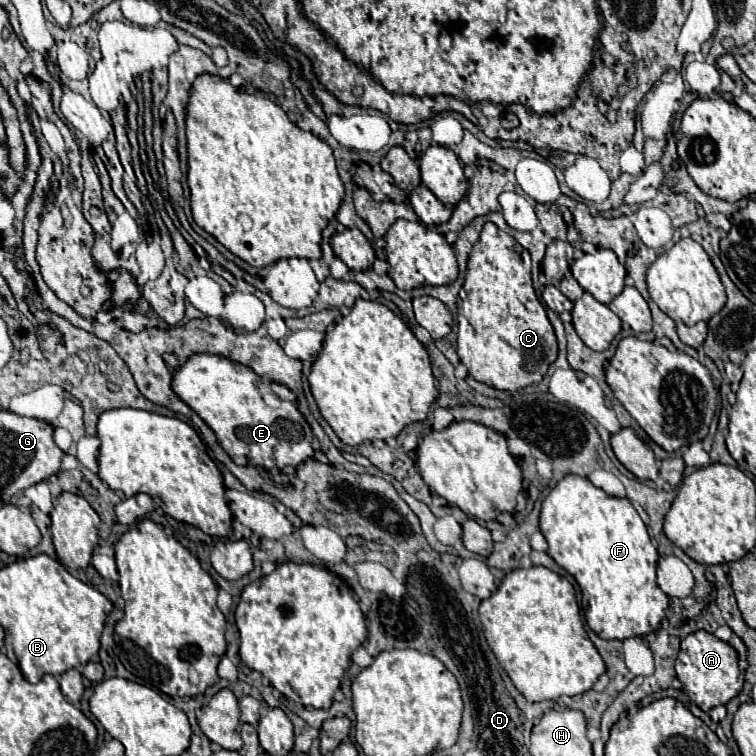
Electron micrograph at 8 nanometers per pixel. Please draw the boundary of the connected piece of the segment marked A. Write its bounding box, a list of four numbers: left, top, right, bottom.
[675,630,744,712]

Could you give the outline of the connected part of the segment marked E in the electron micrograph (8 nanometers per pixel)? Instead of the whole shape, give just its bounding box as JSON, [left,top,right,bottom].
[171,354,313,470]

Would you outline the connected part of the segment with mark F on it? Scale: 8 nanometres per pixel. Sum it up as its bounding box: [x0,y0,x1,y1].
[539,474,669,640]

